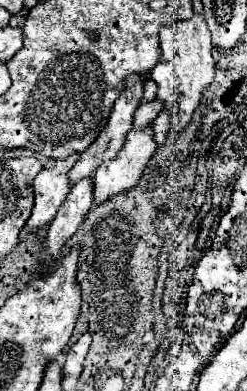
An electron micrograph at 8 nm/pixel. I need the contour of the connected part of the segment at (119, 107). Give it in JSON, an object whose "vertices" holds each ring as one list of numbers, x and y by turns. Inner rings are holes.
{"vertices":[[130,74,130,76,126,78,124,92,122,92,122,94,120,94,120,98,114,102,114,106,112,106,112,112,110,112,110,118,108,118,108,122,106,122,104,130,98,134,96,142,94,142,92,146,88,146,88,150,84,150,84,154,80,154,78,162,76,162,76,164,74,164,74,168,70,170,70,174,68,174,68,176,70,176,70,184,78,182,80,178,94,176,96,168,98,168,98,166,100,166,104,160,110,160,110,158,114,158,114,156,116,156,116,152,122,148,122,144,124,144,124,136,126,136,126,132,132,128,134,112,136,112,136,108,138,108,140,100,142,100,144,80,146,80,146,76,144,76,144,74]]}

